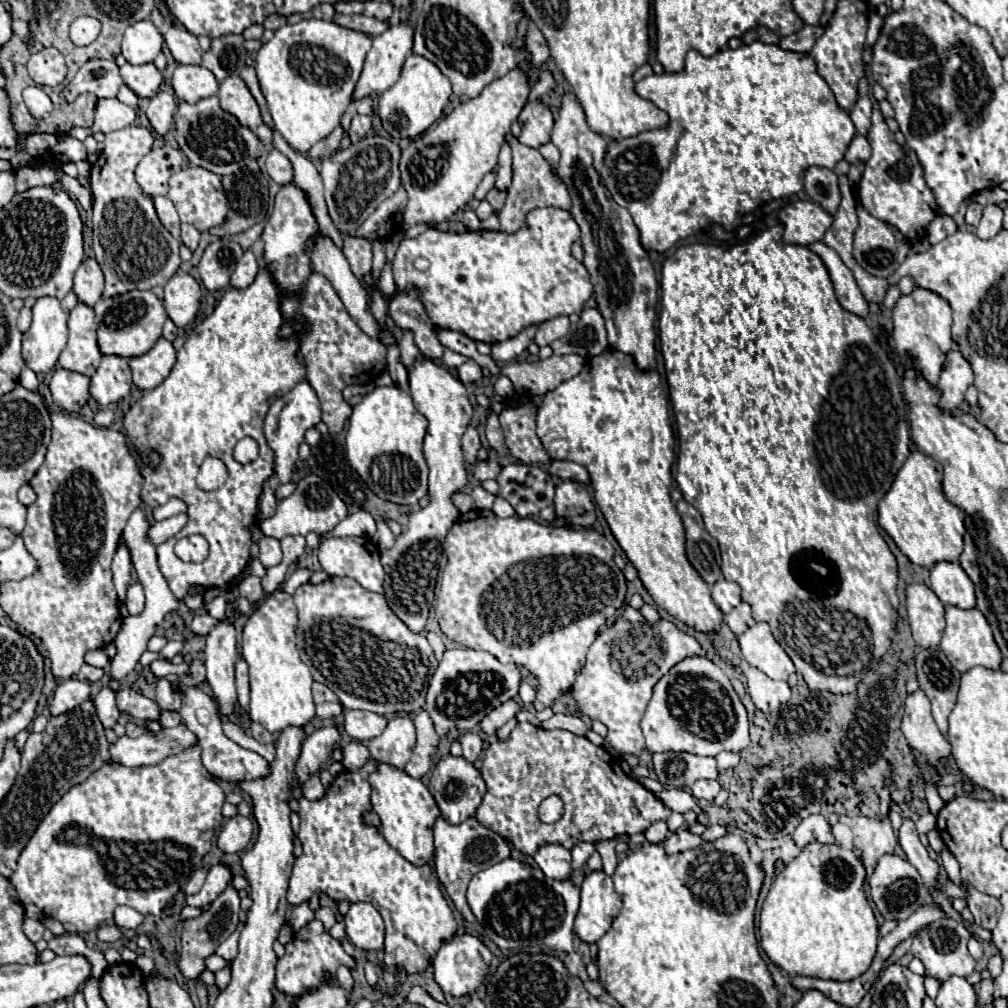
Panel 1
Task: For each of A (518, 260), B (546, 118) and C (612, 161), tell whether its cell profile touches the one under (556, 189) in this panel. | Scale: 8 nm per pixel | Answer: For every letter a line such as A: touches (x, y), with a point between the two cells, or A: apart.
A: touches (530, 211)
B: touches (526, 144)
C: apart

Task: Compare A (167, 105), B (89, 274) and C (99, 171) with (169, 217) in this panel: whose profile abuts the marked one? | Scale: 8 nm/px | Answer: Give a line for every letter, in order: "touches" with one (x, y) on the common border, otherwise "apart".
A: apart
B: apart
C: touches (160, 221)

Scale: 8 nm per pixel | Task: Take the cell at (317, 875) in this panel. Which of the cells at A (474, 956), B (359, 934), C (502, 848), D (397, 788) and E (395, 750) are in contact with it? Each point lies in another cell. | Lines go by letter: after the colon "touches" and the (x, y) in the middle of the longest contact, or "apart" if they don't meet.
A: touches (442, 944)
B: touches (372, 905)
C: touches (441, 884)
D: touches (398, 851)
E: touches (375, 758)

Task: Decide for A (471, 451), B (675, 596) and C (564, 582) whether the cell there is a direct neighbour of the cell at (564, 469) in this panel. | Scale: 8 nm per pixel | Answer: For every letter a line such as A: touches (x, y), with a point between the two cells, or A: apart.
A: apart
B: touches (576, 463)
C: apart

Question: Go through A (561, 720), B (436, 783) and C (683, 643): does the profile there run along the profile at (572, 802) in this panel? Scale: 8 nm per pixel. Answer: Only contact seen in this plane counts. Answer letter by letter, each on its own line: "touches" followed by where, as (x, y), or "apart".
A: touches (563, 729)
B: touches (484, 792)
C: touches (611, 753)

